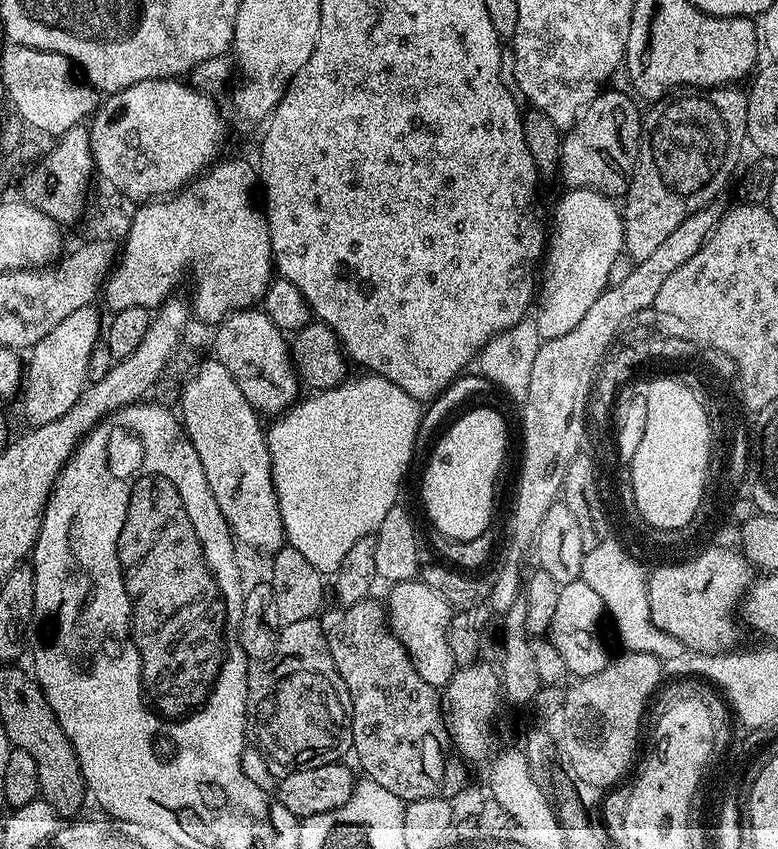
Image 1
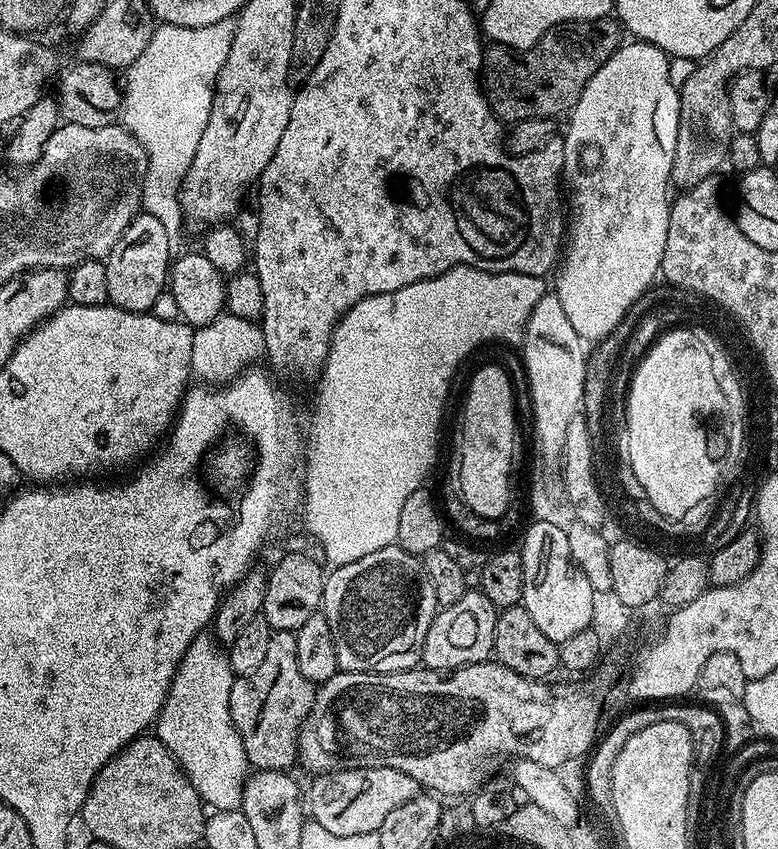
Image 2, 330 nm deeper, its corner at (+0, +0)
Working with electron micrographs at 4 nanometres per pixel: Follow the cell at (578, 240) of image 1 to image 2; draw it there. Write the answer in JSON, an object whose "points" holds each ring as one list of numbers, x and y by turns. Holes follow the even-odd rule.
{"points":[[624,42,616,49,616,52,591,78,586,82,582,94,574,107,568,120,568,133,562,136,564,141,564,174,566,181,566,200,573,204,570,208,570,223,566,228,566,247,562,252,562,259,558,264,556,287,554,293,562,304,574,330,584,342,599,342,611,334,615,327,623,320,623,316,634,305,635,300,653,287,655,276,661,275,660,263,666,250,666,230,670,226,670,195,668,196,668,184,673,183,672,163,674,162,674,150,680,137,680,90,670,82,670,57,658,46,643,42]]}

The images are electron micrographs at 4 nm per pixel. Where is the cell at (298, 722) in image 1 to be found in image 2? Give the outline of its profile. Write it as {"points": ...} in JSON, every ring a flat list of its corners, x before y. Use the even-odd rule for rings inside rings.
{"points":[[273,631,262,666,258,666,258,670,249,676,237,676,230,690,230,718,234,718,234,726,242,738,242,746,246,746,246,758,253,769,282,772,297,763,296,743,300,737,300,727,306,714,310,714,316,693,317,689,306,678,302,678,302,670,298,670,295,632]]}

